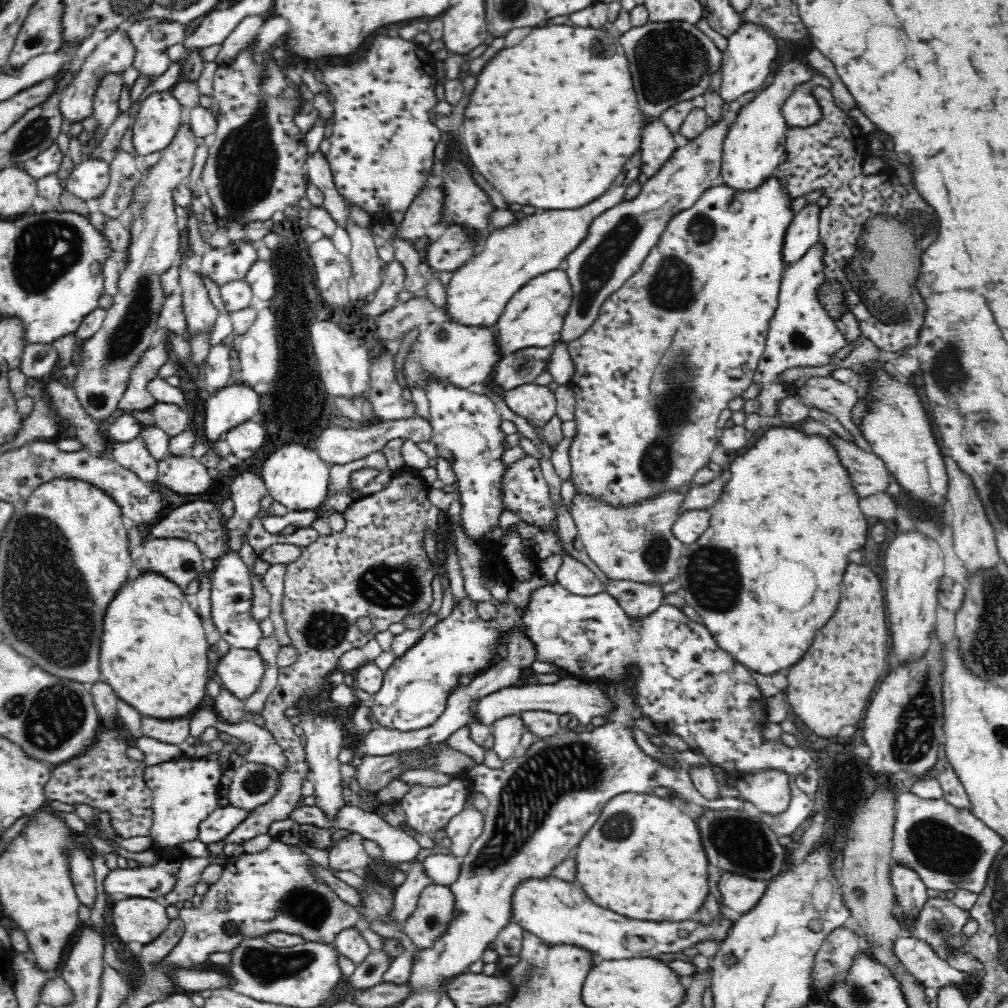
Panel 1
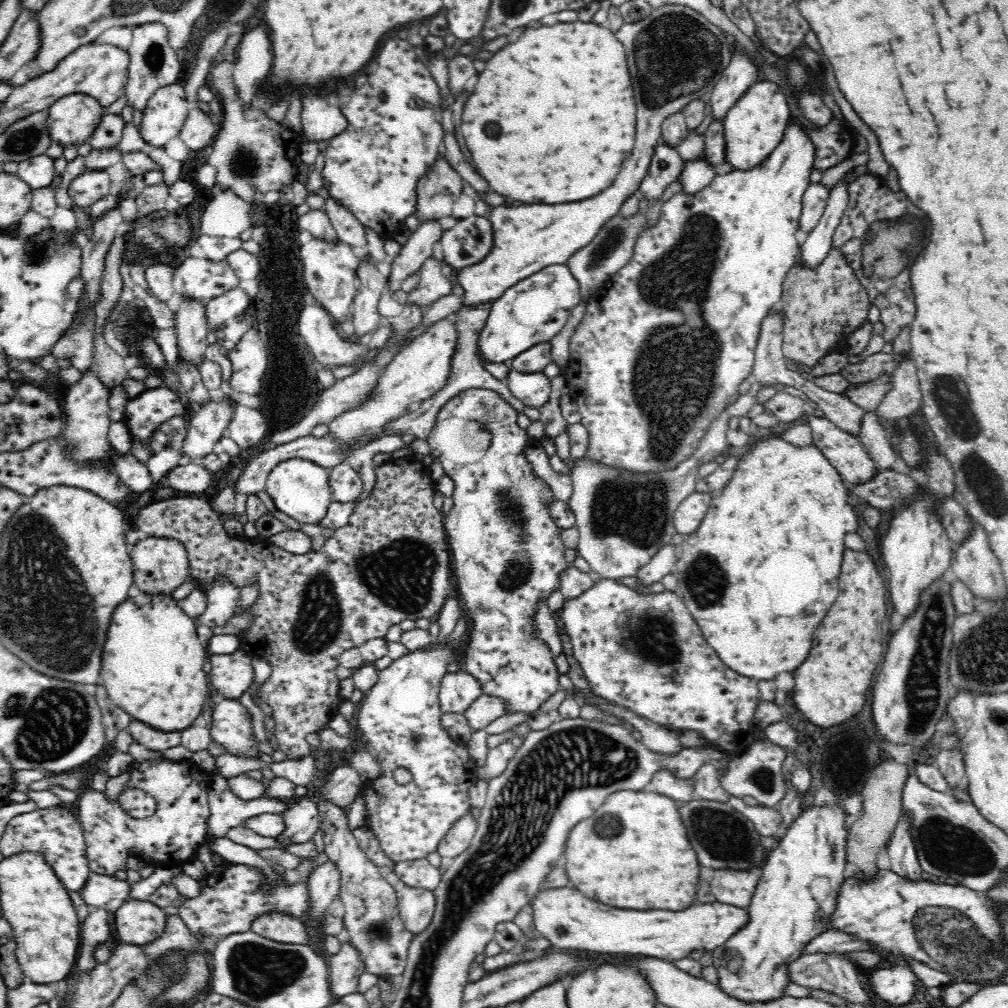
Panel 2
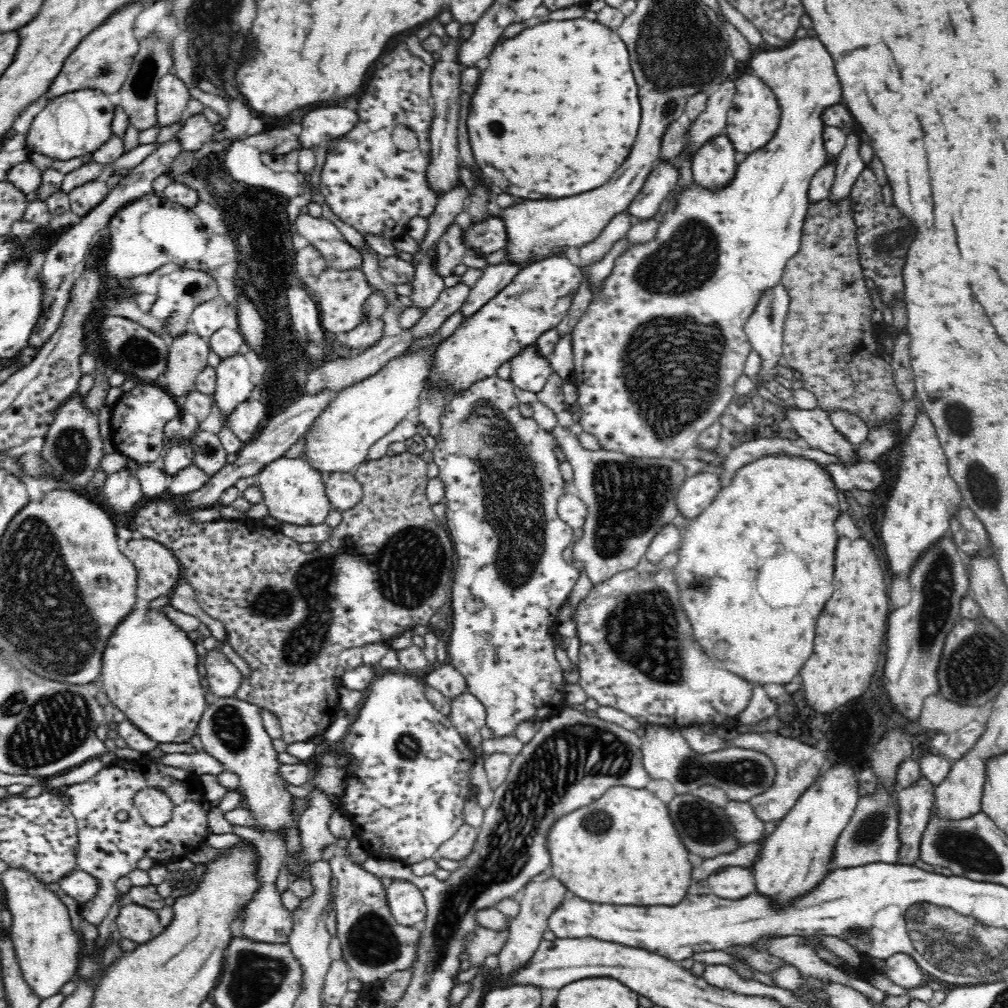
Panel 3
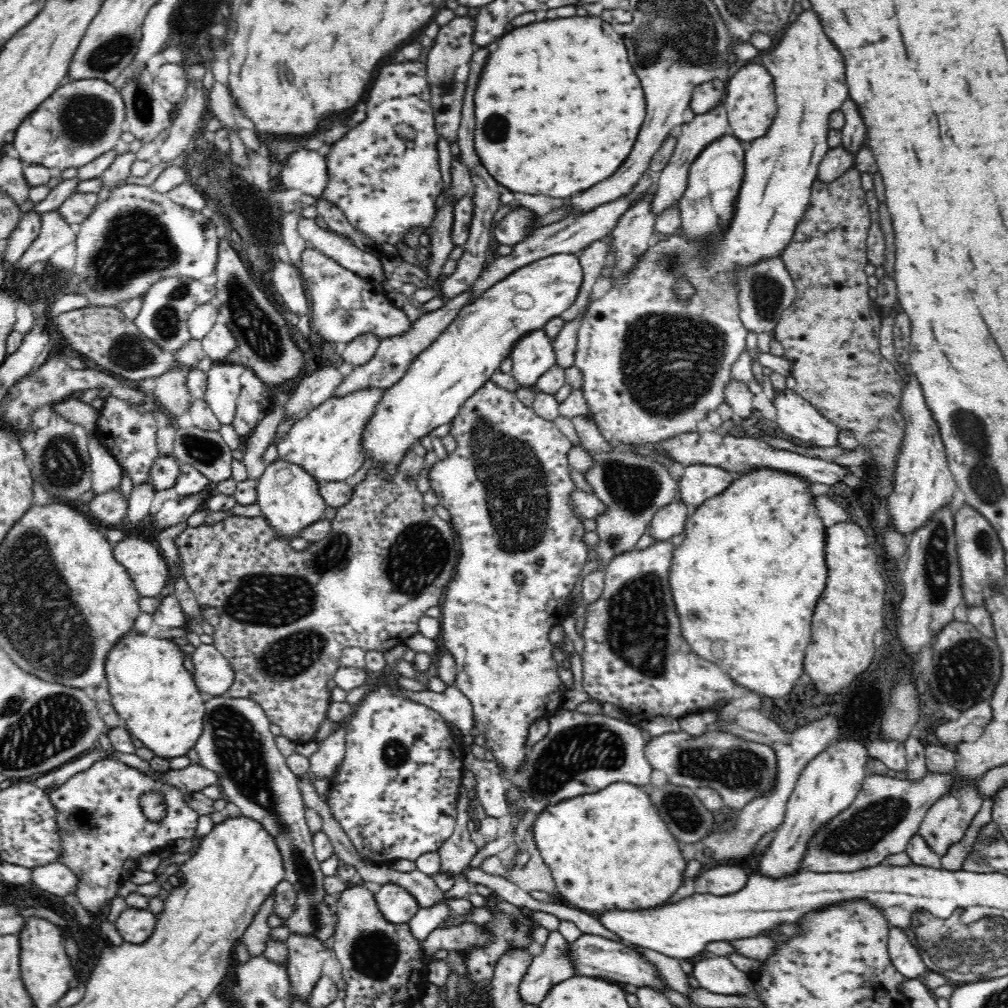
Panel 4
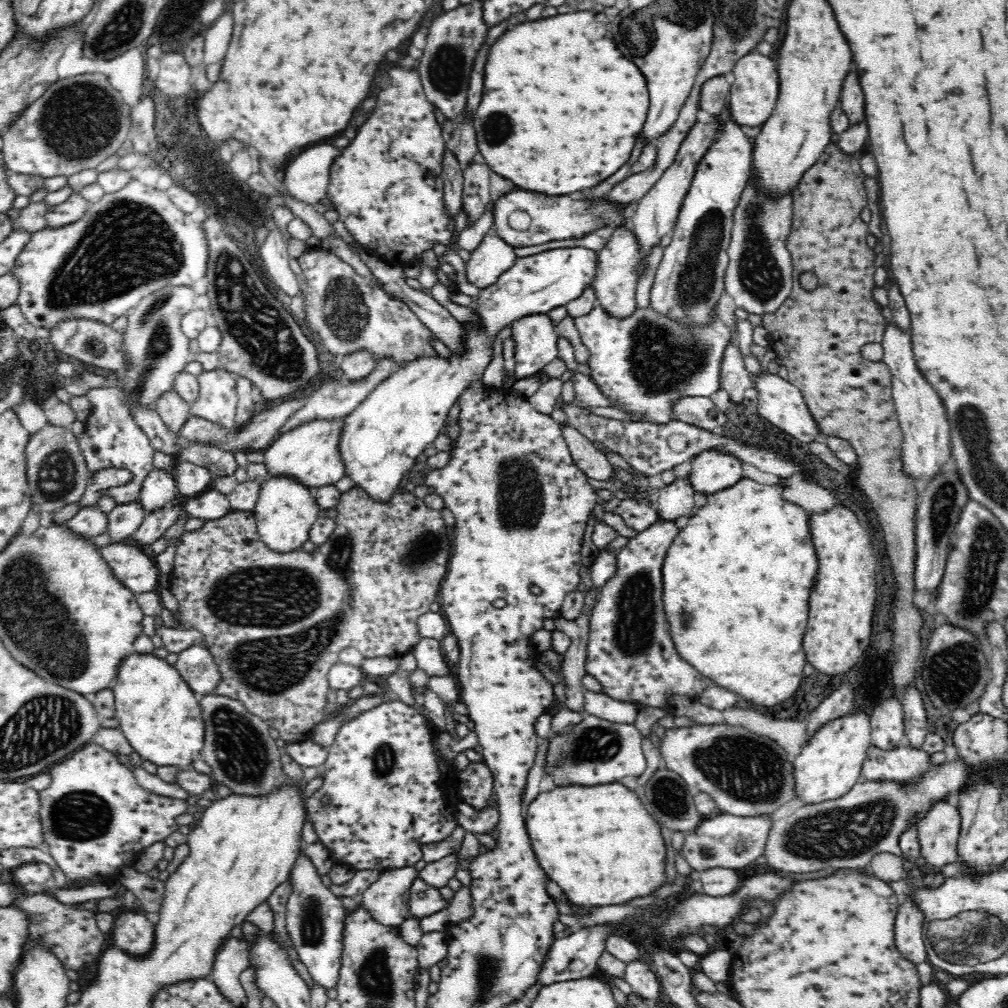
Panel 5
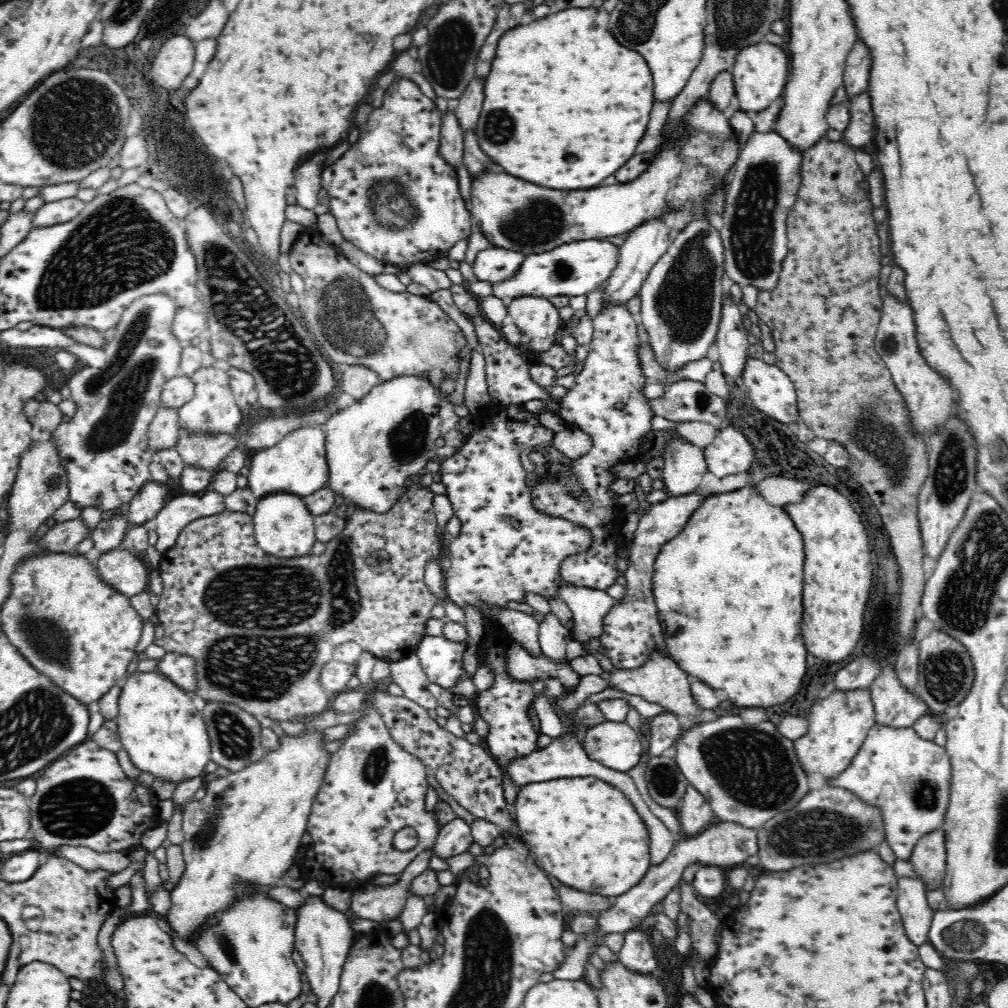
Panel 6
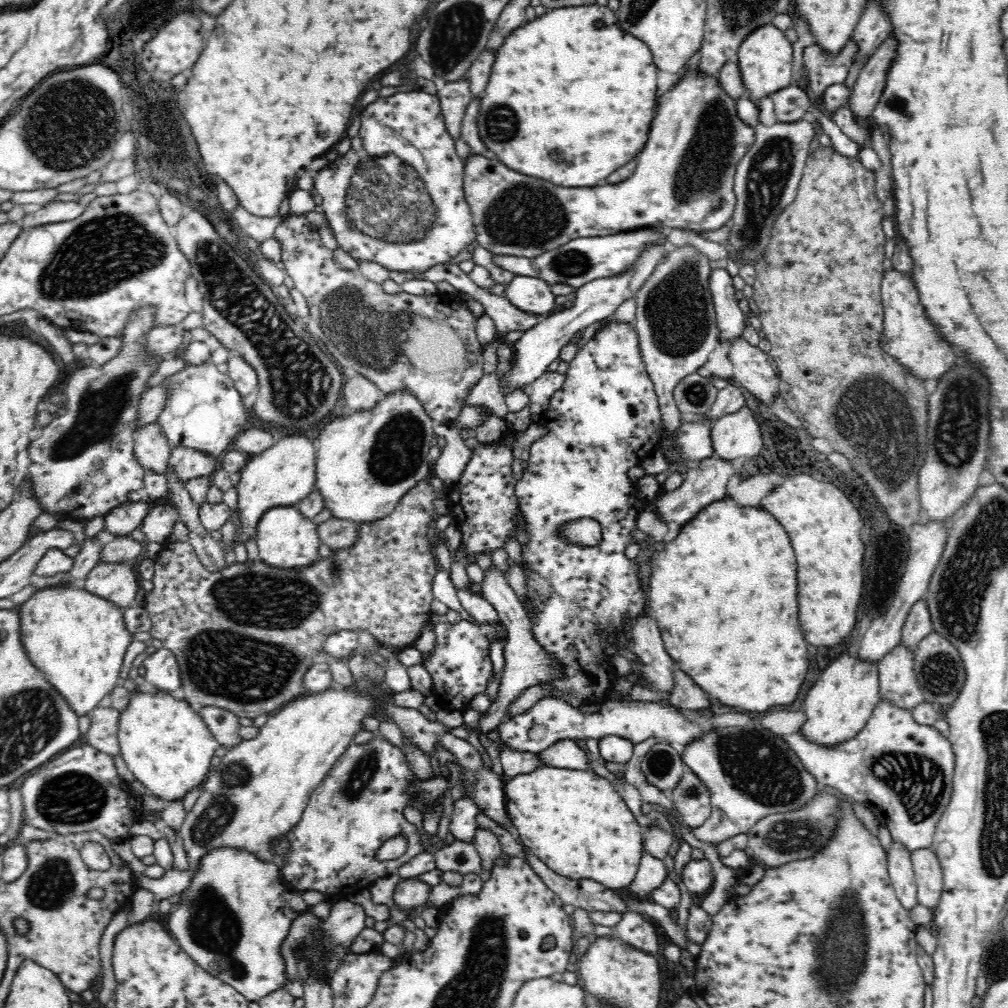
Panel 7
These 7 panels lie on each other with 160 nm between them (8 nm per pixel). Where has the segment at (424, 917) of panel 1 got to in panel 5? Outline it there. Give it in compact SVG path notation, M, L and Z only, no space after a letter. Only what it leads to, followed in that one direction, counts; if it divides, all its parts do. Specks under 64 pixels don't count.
M413 867L385 870L358 898L359 902L366 906L374 920L399 928L411 917L409 891L418 876Z

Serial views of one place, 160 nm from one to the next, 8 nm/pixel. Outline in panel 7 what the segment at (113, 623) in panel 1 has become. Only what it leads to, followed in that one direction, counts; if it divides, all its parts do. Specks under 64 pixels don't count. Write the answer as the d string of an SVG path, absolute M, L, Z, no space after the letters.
M159 688L149 692L137 690L131 694L126 708L121 711L119 716L117 739L122 758L135 778L146 786L148 793L168 802L182 800L188 790L200 788L207 775L213 773L210 762L219 746L204 719L192 709L185 698L176 699L170 695L170 692Z

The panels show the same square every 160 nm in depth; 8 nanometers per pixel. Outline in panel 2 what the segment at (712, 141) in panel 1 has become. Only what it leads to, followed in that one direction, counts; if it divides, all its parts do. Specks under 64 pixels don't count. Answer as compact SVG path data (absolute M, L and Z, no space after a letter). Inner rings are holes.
M699 154L693 159L682 160L682 173L678 178L682 195L696 194L700 189L706 188L716 179L716 170L713 164L707 160L705 154ZM636 212L632 216L622 216L620 213L606 220L598 234L592 238L592 242L581 248L578 252L568 259L566 265L570 269L574 279L580 285L580 302L586 303L589 298L598 290L608 279L611 279L624 265L629 263L632 258L634 247L638 237L643 235L646 229L652 225L648 224L648 217Z

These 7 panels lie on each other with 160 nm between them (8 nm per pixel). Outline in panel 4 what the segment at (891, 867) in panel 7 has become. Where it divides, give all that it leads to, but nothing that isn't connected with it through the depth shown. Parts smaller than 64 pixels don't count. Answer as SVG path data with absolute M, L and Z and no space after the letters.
M890 930L888 956L894 969L900 971L906 979L924 978L927 966L918 955L918 949L908 942L908 936L902 930Z

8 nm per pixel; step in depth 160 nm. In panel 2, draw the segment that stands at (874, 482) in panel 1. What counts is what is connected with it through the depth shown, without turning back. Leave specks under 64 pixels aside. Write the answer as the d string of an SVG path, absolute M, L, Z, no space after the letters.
M809 414L808 424L812 428L813 444L832 462L848 484L858 486L877 475L878 468L858 437L838 428L826 417Z

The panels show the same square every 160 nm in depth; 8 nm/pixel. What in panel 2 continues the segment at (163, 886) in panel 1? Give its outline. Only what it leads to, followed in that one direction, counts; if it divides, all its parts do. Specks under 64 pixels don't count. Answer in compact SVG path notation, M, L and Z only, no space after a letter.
M94 873L82 888L80 895L86 904L95 908L109 907L111 901L123 903L130 899L131 887L127 879L120 879L116 876L106 876Z

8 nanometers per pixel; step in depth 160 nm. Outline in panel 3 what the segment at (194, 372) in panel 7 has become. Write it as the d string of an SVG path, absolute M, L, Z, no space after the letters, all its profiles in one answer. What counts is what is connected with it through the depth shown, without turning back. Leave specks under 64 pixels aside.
M236 352L221 359L215 369L218 374L216 392L213 395L215 410L228 416L238 404L252 398L257 386L251 381L250 365L241 353Z

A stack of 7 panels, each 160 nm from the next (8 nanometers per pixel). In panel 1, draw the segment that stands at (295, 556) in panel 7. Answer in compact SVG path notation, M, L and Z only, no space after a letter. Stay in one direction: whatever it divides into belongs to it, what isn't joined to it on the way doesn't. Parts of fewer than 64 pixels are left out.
M298 442L284 444L274 451L263 463L260 477L267 494L283 504L287 511L312 511L318 508L328 494L330 464L318 457L314 450Z

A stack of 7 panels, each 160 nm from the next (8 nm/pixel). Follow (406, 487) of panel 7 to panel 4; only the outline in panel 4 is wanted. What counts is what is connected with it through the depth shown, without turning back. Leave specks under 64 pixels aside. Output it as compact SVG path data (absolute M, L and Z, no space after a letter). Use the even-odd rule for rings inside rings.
M560 253L527 264L512 272L504 280L500 280L473 303L464 305L457 317L449 324L444 332L428 348L425 348L411 363L404 373L404 378L386 390L382 402L376 408L376 416L372 416L370 424L363 432L366 457L374 458L378 464L384 464L382 473L385 478L392 477L405 453L422 436L429 434L434 428L449 424L458 415L459 409L470 399L485 382L492 379L499 370L502 361L509 356L517 340L528 333L542 329L552 318L561 314L574 304L582 284L583 265L580 258L572 253ZM516 296L528 296L532 302L528 308L516 306Z

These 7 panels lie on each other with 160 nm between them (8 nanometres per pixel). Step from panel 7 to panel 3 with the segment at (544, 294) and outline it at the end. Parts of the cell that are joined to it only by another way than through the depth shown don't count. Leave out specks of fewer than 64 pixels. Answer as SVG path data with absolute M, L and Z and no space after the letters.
M535 345L521 350L509 362L511 363L510 381L513 386L535 394L544 390L546 381L553 373L548 359L540 356Z

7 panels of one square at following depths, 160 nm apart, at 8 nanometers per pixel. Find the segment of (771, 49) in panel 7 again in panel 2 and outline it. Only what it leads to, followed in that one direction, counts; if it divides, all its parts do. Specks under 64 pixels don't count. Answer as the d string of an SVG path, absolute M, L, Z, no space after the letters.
M760 80L750 85L738 102L722 119L724 125L724 160L732 171L748 172L772 154L779 146L784 131L792 119L788 100L779 84L771 80Z

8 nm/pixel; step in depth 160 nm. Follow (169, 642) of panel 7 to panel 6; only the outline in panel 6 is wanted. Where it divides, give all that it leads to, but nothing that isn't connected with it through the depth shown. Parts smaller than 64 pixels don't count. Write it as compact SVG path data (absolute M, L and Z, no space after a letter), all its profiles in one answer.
M418 483L408 488L396 504L383 514L358 507L354 514L346 519L344 530L336 538L325 543L326 548L322 554L308 554L292 558L270 555L258 546L254 534L253 516L250 514L226 511L216 516L194 520L181 531L172 548L161 553L160 559L155 562L163 580L163 591L159 596L159 604L155 608L155 613L165 630L165 636L154 642L162 646L167 653L178 652L196 659L197 689L195 692L206 701L230 702L243 708L252 716L271 718L276 724L312 719L329 709L332 699L324 692L325 688L321 685L320 675L324 664L334 658L336 648L342 643L354 641L362 647L363 651L369 652L378 660L392 662L408 659L408 656L415 654L420 641L427 635L426 621L431 618L432 609L436 605L436 597L430 593L424 583L424 572L430 561L438 562L442 552L441 531L432 504L432 496L434 496L433 491L425 489Z

